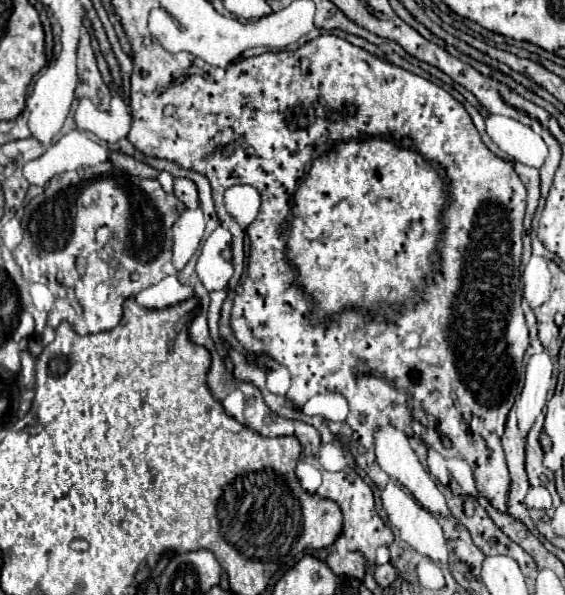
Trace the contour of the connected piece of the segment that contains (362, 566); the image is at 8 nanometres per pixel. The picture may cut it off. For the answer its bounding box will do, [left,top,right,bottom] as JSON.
[326,551,366,579]

